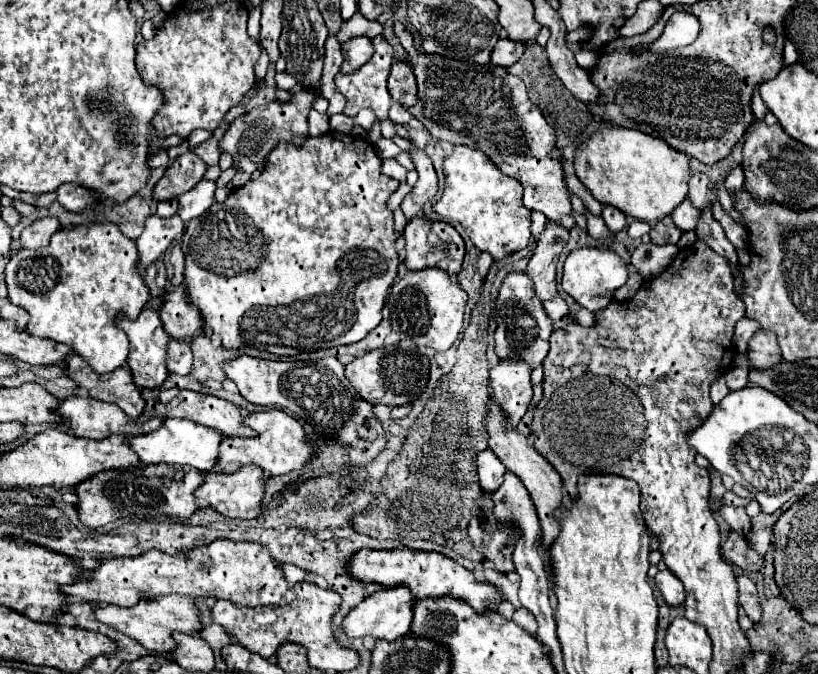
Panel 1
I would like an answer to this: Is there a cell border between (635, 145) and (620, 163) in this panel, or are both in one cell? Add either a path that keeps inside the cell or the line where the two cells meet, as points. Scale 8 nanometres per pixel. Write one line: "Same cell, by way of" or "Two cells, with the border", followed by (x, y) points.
Same cell, by way of (626, 153)

